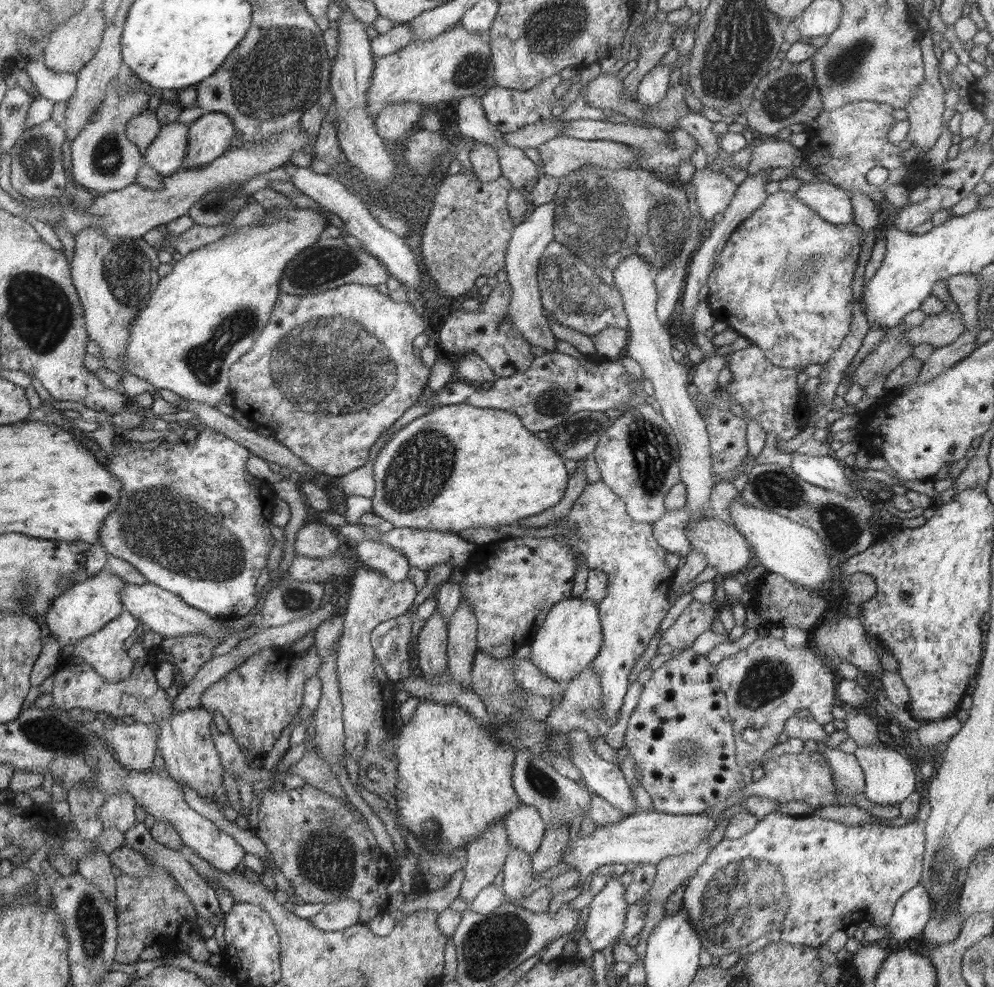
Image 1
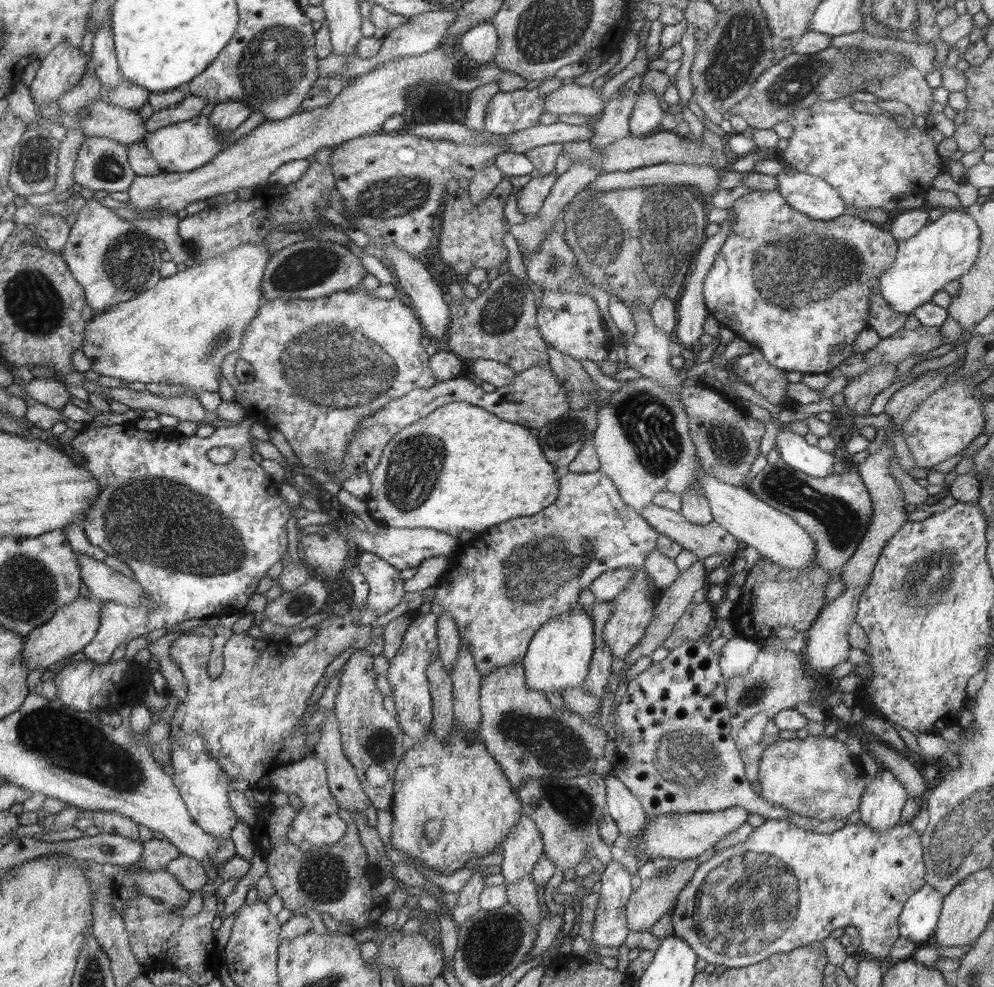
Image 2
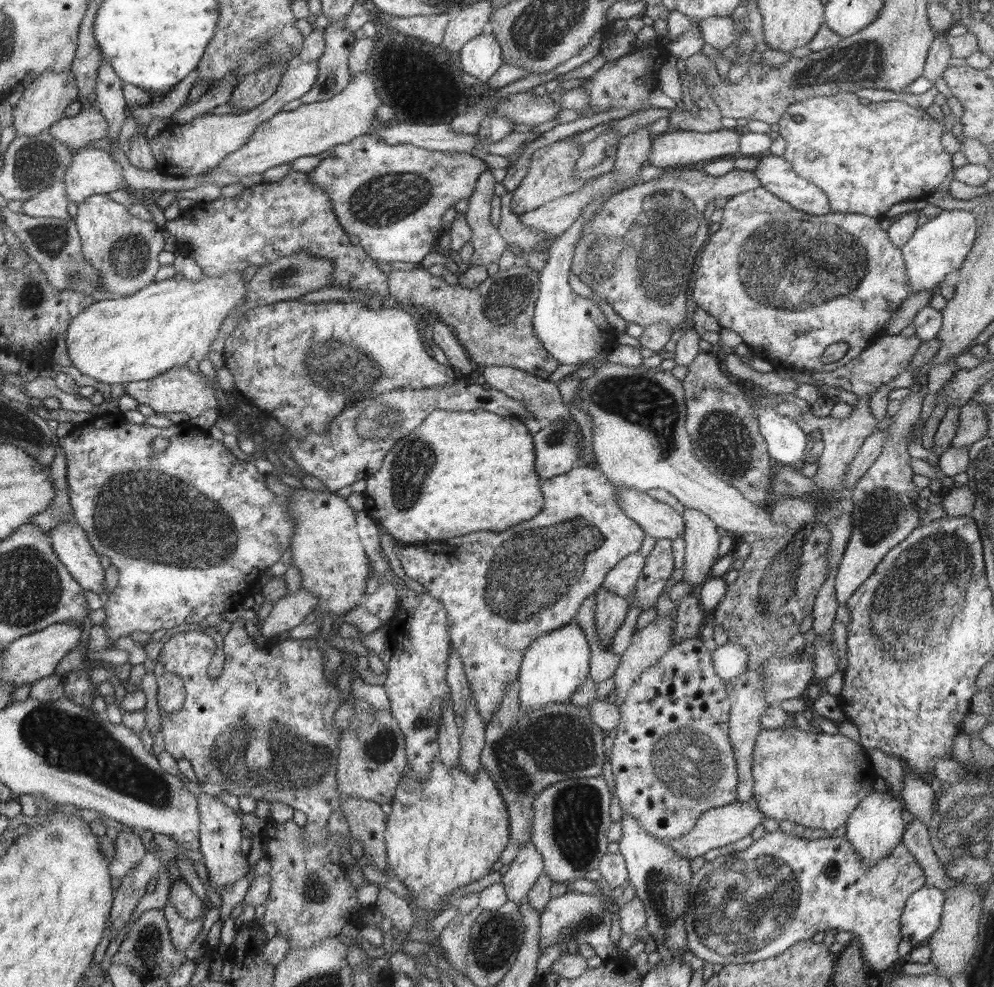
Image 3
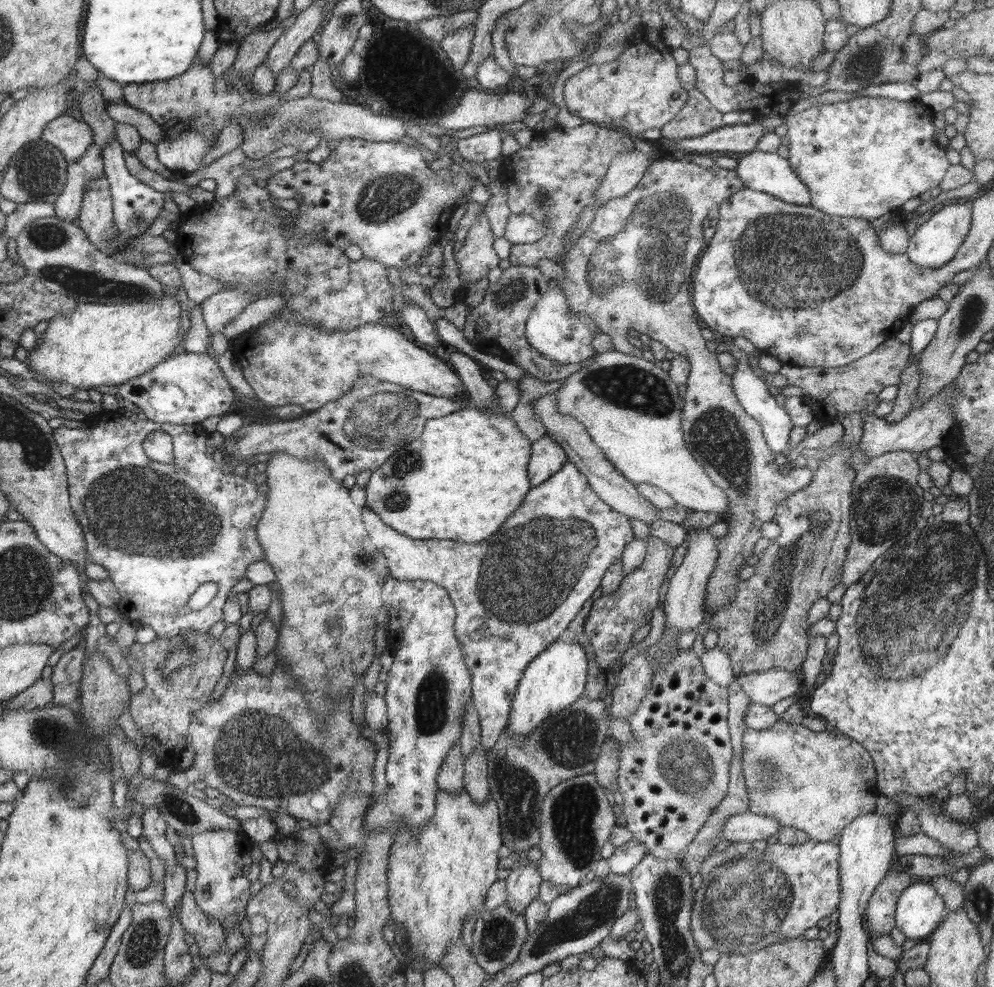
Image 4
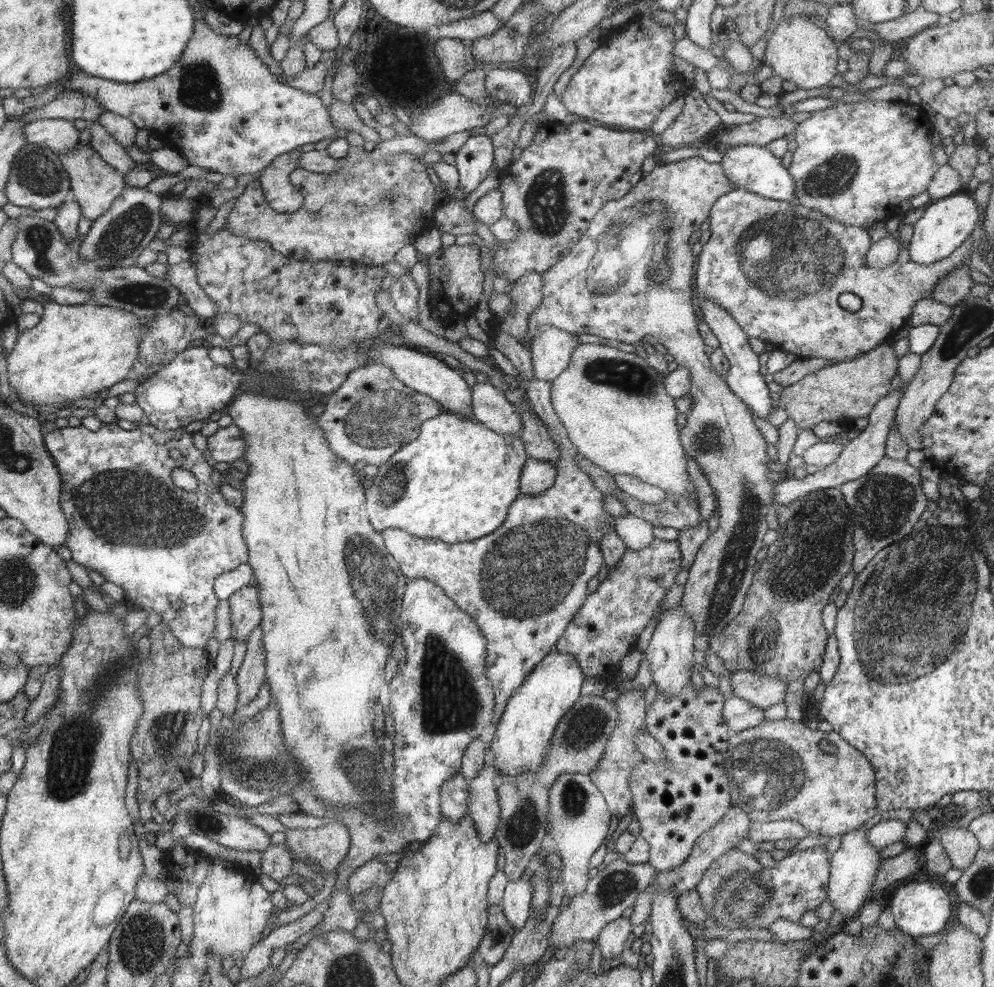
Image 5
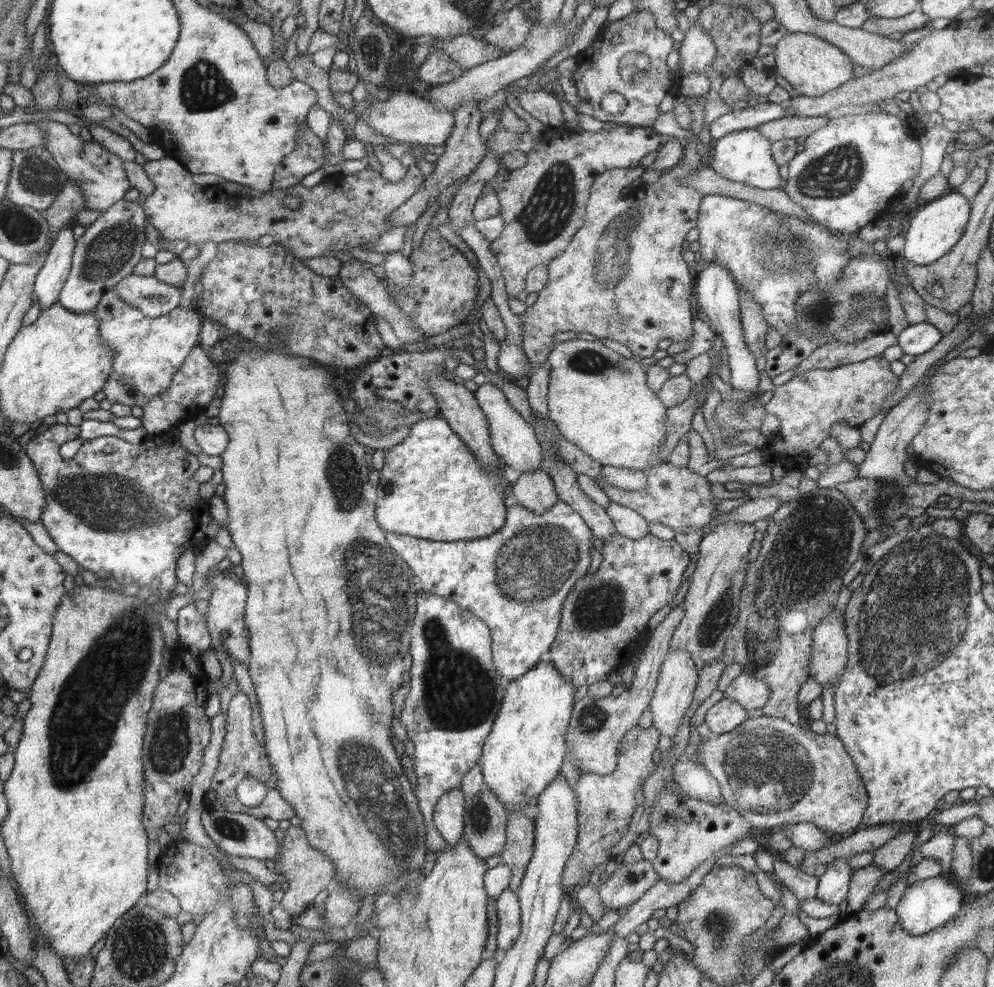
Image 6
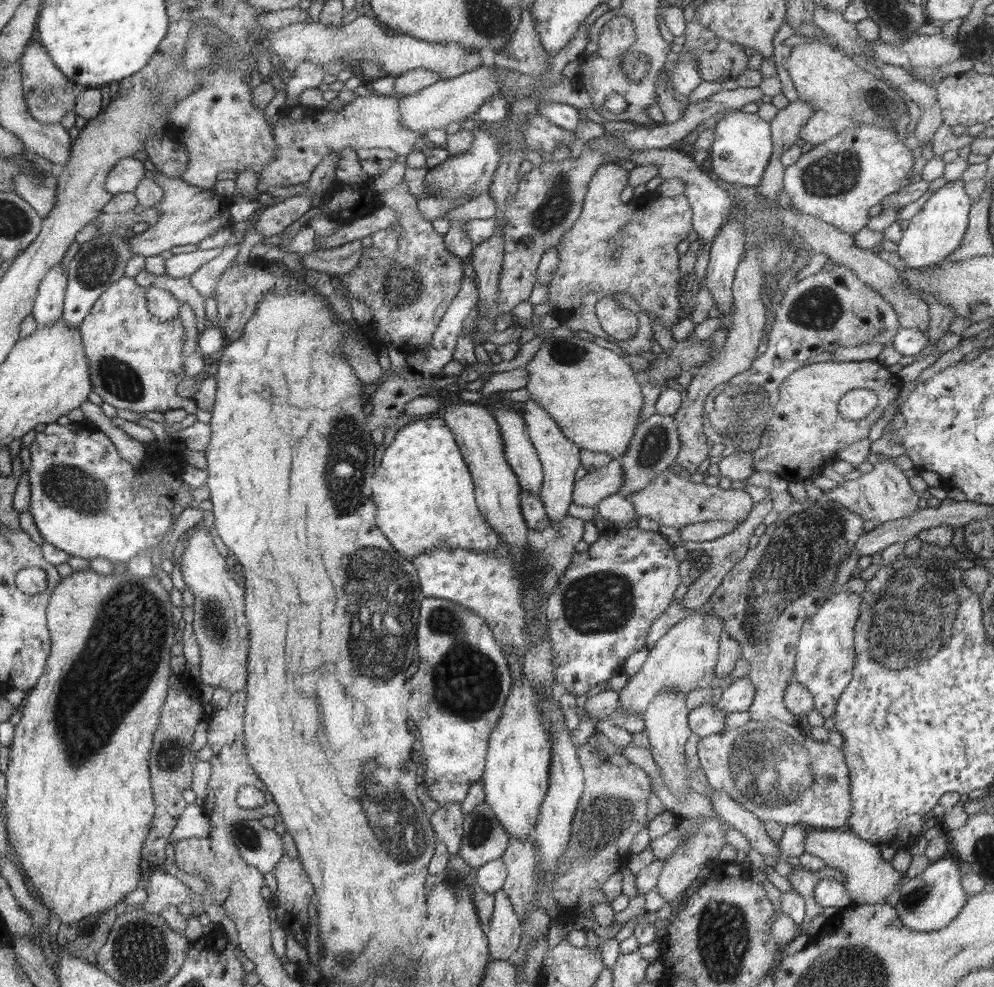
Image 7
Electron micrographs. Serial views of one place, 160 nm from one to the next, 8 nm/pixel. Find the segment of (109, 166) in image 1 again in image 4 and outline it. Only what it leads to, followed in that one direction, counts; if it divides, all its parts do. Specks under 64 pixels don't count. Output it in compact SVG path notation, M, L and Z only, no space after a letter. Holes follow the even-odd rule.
M90 145L84 156L80 157L78 160L69 161L69 176L66 181L65 188L62 191L60 197L54 201L55 217L60 218L62 221L72 223L75 218L81 214L81 204L85 196L86 190L89 186L97 181L98 177L104 177L104 155L101 153L102 148L98 145Z

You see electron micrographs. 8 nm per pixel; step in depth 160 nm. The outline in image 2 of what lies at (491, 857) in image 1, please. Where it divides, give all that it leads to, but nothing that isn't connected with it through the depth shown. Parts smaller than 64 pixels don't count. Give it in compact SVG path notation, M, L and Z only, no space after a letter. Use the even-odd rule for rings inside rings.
M481 872L475 873L470 877L464 888L460 891L460 896L456 906L452 908L452 919L456 922L456 926L460 927L462 922L466 922L467 919L480 914L481 908L479 903L479 897L484 890L484 877L487 874L481 875Z

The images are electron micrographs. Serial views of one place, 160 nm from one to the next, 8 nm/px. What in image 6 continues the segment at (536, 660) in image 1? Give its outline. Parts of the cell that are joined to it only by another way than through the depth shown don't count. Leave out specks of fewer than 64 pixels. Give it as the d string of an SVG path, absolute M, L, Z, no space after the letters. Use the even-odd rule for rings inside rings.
M538 662L538 664L520 676L509 681L502 705L493 722L493 728L482 745L479 758L481 773L487 790L491 790L502 803L508 804L506 809L521 808L529 800L538 795L559 776L562 762L567 754L565 734L567 733L571 714L575 704L574 692L576 688L551 663Z

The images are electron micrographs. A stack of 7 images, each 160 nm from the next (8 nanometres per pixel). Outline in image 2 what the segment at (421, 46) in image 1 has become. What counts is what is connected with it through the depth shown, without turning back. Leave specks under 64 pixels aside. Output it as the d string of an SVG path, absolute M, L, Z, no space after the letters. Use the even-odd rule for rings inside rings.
M437 48L418 56L392 58L376 70L347 81L342 92L324 106L302 108L301 112L282 120L265 120L244 138L232 140L217 157L200 169L181 173L161 172L151 177L134 177L133 184L127 190L130 199L126 203L134 206L136 212L172 215L173 212L182 210L187 204L198 200L206 201L210 197L235 192L239 188L267 185L277 168L287 162L312 157L326 146L335 147L346 141L364 137L364 134L381 132L386 120L404 112L402 90L406 92L418 80L430 80L432 86L446 86L454 88L456 92L468 94L490 82L500 83L501 90L506 92L521 90L528 85L524 78L500 70L494 60L478 64L470 61L456 48L452 52Z

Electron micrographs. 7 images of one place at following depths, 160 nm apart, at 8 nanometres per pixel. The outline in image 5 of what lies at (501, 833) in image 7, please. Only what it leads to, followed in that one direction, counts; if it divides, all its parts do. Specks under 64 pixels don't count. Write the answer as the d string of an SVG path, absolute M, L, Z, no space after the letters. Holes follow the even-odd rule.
M493 766L484 768L469 782L469 815L482 842L495 838L501 815L499 793L494 780L499 773Z

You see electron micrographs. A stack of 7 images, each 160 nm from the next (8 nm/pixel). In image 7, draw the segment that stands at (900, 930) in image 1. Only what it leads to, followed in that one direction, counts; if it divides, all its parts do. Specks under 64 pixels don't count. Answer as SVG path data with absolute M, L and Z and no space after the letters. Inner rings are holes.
M953 855L935 860L918 876L902 885L895 908L904 926L916 932L943 930L962 913L969 897L962 886L963 874L958 865L959 860Z

